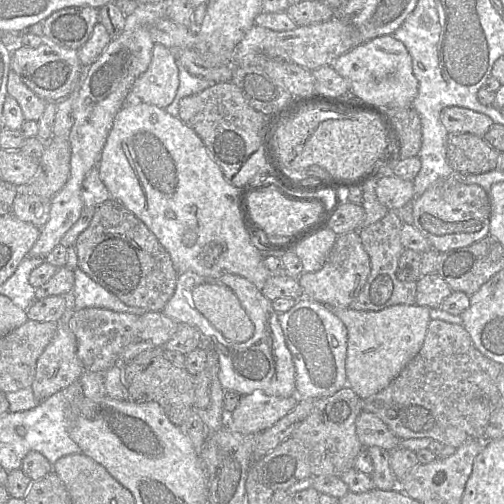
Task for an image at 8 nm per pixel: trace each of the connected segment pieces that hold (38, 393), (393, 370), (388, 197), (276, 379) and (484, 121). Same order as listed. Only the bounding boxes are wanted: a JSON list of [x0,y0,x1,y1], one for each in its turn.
[[31,309,84,402],[328,304,430,399],[376,173,414,210],[162,271,295,397],[440,107,494,137]]

